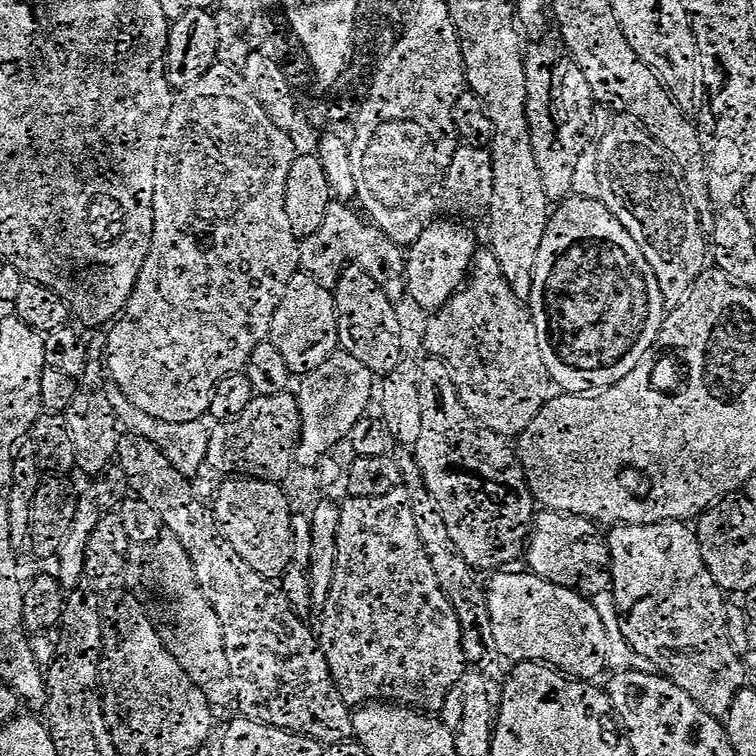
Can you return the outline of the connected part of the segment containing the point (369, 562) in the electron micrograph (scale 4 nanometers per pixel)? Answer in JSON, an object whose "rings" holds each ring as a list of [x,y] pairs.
{"rings":[[[402,487],[396,488],[393,492],[388,492],[384,496],[379,496],[378,498],[366,498],[361,500],[359,498],[352,498],[347,501],[348,505],[343,505],[342,508],[342,519],[340,522],[340,533],[338,534],[338,578],[334,582],[334,594],[330,598],[328,607],[323,613],[324,625],[318,628],[318,639],[322,650],[326,654],[328,659],[328,665],[330,670],[334,674],[334,688],[337,693],[340,692],[345,696],[346,699],[352,700],[351,702],[364,702],[369,698],[399,698],[401,701],[407,702],[409,705],[415,706],[420,710],[436,710],[439,709],[441,702],[446,698],[448,691],[452,689],[453,686],[465,675],[466,672],[466,661],[464,658],[464,647],[462,646],[462,630],[458,626],[458,618],[454,614],[454,610],[450,606],[450,602],[446,598],[446,594],[442,590],[442,586],[438,582],[438,578],[434,574],[434,566],[430,562],[430,554],[426,550],[426,538],[422,538],[422,528],[418,526],[416,521],[416,515],[414,514],[414,506],[410,502],[409,495],[406,494],[406,490]]]}

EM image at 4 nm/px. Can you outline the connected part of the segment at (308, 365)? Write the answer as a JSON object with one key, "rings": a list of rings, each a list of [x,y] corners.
{"rings":[[[310,275],[295,276],[286,294],[282,294],[282,302],[278,302],[270,340],[278,346],[278,350],[282,350],[282,354],[286,354],[297,377],[311,378],[315,372],[322,370],[322,366],[326,366],[326,362],[338,348],[336,298],[333,289]]]}

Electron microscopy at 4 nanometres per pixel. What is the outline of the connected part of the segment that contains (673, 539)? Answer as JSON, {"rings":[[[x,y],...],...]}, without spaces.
{"rings":[[[647,524],[641,528],[621,528],[614,536],[616,582],[614,591],[620,609],[620,628],[626,642],[674,686],[678,686],[703,712],[713,718],[727,717],[732,703],[749,683],[745,661],[726,642],[724,629],[725,593],[714,582],[702,558],[700,537],[682,524]]]}

